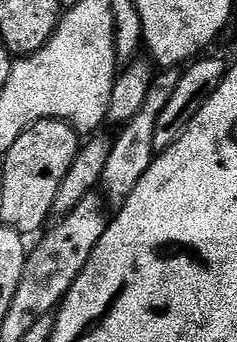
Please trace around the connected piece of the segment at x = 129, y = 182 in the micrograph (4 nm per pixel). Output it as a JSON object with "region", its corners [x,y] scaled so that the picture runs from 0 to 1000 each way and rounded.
{"region":[[[738,202],[692,205],[684,216],[688,222],[675,216],[650,234],[650,251],[629,260],[595,330],[578,330],[578,342],[561,342],[561,354],[532,360],[506,380],[519,386],[502,398],[481,398],[426,547],[447,579],[464,591],[473,582],[485,599],[515,596],[561,564],[561,553],[578,553],[578,529],[595,529],[595,518],[612,518],[629,482],[658,459],[646,386],[662,377],[662,342],[679,342],[679,319],[696,319],[696,307],[713,307],[713,284],[730,272],[730,260],[747,260],[747,237],[759,225],[759,211]]]}

